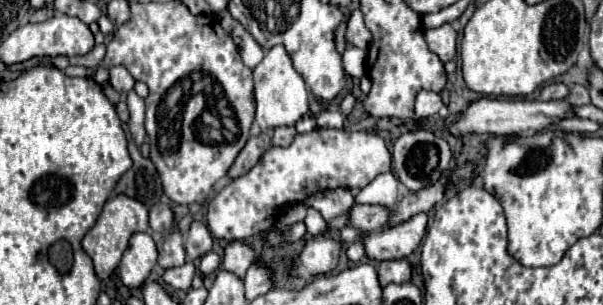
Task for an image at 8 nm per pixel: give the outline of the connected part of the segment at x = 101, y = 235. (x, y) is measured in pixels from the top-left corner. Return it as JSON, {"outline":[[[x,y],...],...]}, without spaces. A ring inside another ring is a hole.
{"outline":[[[115,195],[111,199],[107,199],[107,203],[103,205],[103,211],[99,215],[99,219],[95,221],[95,225],[87,231],[87,235],[83,237],[83,249],[85,253],[93,259],[95,265],[95,273],[101,281],[109,279],[111,273],[117,269],[123,251],[127,249],[127,241],[133,233],[137,231],[147,231],[149,229],[149,221],[147,221],[147,207],[141,201],[135,201],[131,197],[123,197],[123,195]]]}

